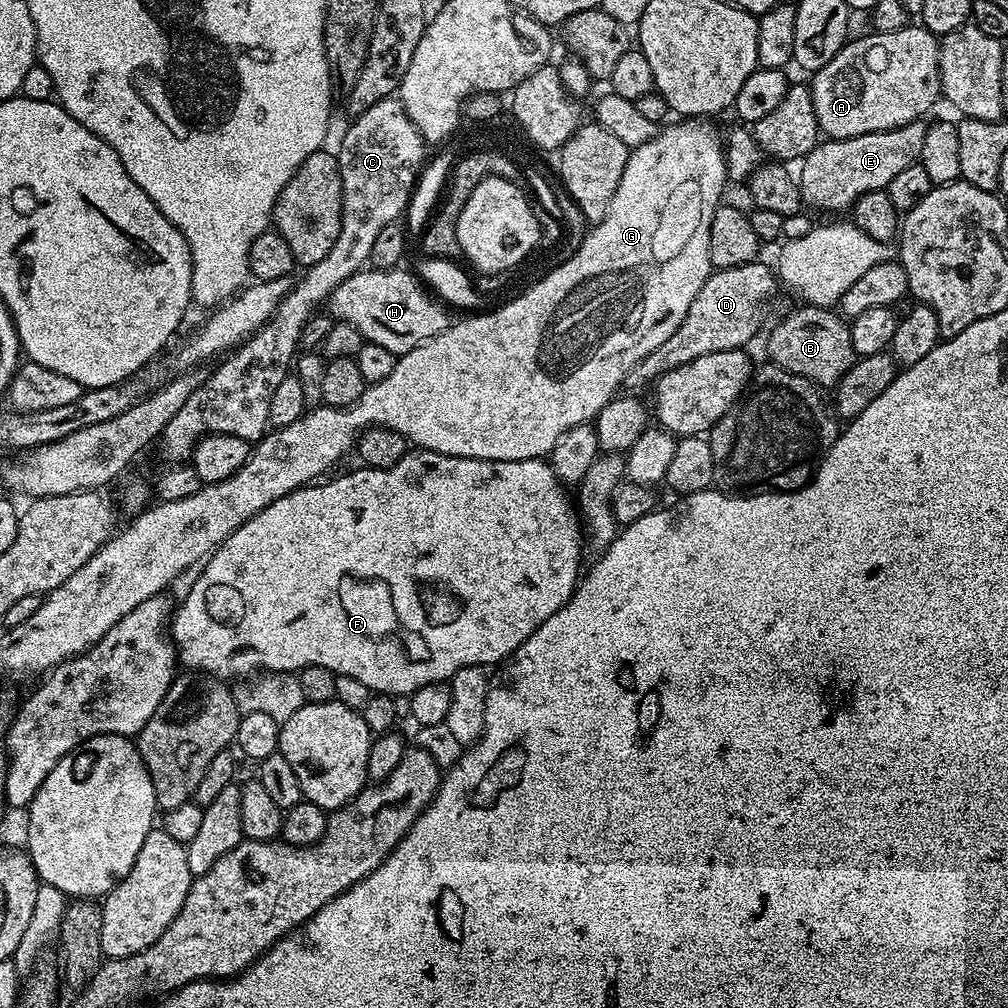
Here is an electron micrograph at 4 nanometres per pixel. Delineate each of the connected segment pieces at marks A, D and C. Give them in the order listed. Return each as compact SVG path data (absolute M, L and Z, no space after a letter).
M909 26L894 30L894 34L869 31L868 36L849 39L826 66L811 77L810 87L817 129L833 140L854 138L858 134L874 134L906 126L927 117L927 112L941 99L940 40L930 29Z
M761 262L743 264L733 268L722 268L713 271L712 275L698 290L698 298L690 302L690 310L686 310L686 318L630 374L626 374L623 387L628 390L640 390L651 385L662 374L682 366L686 362L694 362L694 358L702 358L702 354L714 354L722 350L744 348L756 336L756 331L764 324L764 311L768 308L768 299L778 289L778 277L771 267Z
M396 98L374 102L374 106L359 113L353 120L356 121L345 130L344 137L340 140L340 152L338 151L342 194L344 195L342 226L338 230L338 238L330 254L326 254L322 262L307 265L303 269L304 277L293 283L292 289L286 294L269 320L244 340L235 351L225 355L219 361L221 364L209 371L206 382L202 382L202 386L198 386L198 390L190 394L189 400L182 405L182 410L178 410L174 418L170 418L170 426L166 426L162 437L164 452L172 459L170 461L187 461L192 455L193 447L202 436L230 434L249 442L255 442L269 431L270 398L274 398L274 389L278 387L278 382L282 382L282 378L290 374L290 369L298 356L302 326L314 315L312 304L323 305L329 294L338 286L342 286L342 282L346 282L346 278L361 271L370 261L370 250L374 250L374 241L378 238L378 233L382 231L382 226L397 223L405 215L416 179L426 163L424 137L420 135L412 119L404 113L404 107Z

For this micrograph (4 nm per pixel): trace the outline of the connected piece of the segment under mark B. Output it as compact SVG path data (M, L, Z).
M813 304L799 307L773 326L768 336L767 359L790 374L806 378L821 389L835 389L839 380L858 359L850 342L849 321L837 315L832 308L816 308Z

